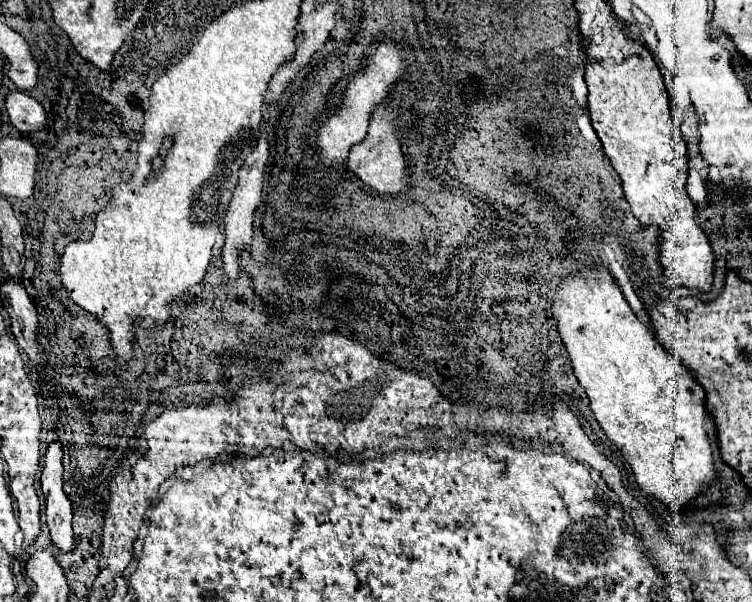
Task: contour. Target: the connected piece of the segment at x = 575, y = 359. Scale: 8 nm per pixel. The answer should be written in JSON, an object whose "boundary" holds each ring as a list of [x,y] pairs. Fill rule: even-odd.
{"boundary":[[[602,264],[586,266],[582,272],[574,272],[560,280],[552,302],[552,316],[558,322],[558,334],[572,360],[574,376],[588,394],[598,424],[632,466],[638,486],[646,494],[662,500],[671,513],[680,511],[688,500],[716,478],[714,458],[702,422],[706,414],[704,390],[696,376],[654,338],[644,322],[640,322],[620,286]]]}

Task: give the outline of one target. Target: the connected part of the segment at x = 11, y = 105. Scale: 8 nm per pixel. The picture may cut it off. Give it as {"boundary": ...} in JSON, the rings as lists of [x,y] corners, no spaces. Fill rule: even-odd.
{"boundary":[[[14,90],[6,96],[6,110],[10,122],[22,132],[36,132],[42,130],[46,124],[46,112],[38,100],[34,100],[30,94]]]}

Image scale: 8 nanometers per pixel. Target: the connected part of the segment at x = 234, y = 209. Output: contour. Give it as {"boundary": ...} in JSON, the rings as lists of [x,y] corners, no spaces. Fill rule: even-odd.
{"boundary":[[[256,148],[252,152],[252,156],[246,158],[244,166],[240,168],[240,180],[238,186],[234,188],[230,206],[228,206],[228,214],[226,214],[226,234],[224,234],[224,248],[222,248],[222,260],[224,260],[224,274],[234,280],[238,278],[238,256],[240,250],[248,248],[252,244],[254,238],[254,212],[258,208],[258,204],[262,202],[262,188],[264,188],[264,174],[266,174],[266,164],[270,158],[270,150],[268,148]]]}

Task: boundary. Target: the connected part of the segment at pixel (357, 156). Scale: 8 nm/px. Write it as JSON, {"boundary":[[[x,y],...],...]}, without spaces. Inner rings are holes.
{"boundary":[[[378,106],[370,118],[370,128],[364,142],[354,144],[348,154],[348,168],[356,172],[356,176],[374,188],[380,194],[398,194],[406,184],[406,164],[404,154],[400,150],[400,142],[396,138],[396,116],[392,110]]]}

